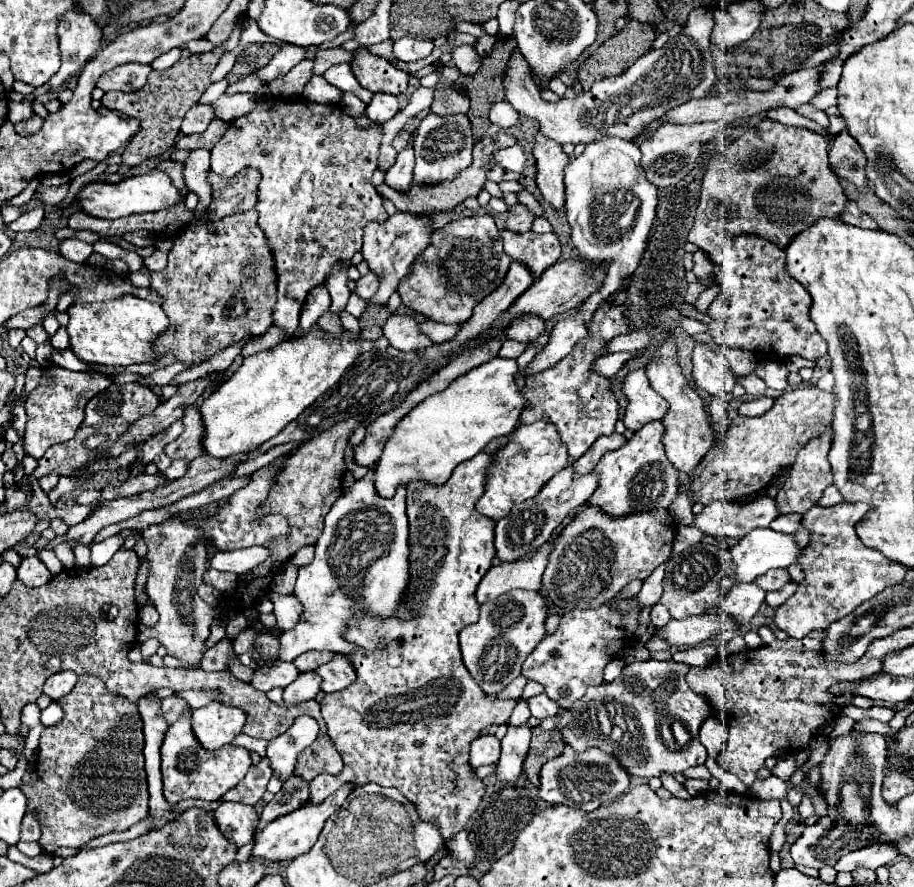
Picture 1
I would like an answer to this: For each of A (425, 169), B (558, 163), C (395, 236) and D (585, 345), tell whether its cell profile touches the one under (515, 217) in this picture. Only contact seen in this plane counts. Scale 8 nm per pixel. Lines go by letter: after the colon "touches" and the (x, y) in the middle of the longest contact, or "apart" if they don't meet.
A: apart
B: apart
C: apart
D: apart

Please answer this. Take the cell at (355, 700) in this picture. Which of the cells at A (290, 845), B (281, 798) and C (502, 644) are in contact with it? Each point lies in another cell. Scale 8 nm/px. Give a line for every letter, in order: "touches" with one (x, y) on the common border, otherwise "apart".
A: touches (332, 792)
B: touches (309, 791)
C: touches (462, 658)

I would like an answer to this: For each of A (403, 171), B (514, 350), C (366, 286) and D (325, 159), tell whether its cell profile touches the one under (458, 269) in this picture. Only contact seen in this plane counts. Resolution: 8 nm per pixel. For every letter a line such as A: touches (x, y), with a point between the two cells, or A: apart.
A: apart
B: apart
C: apart
D: apart

